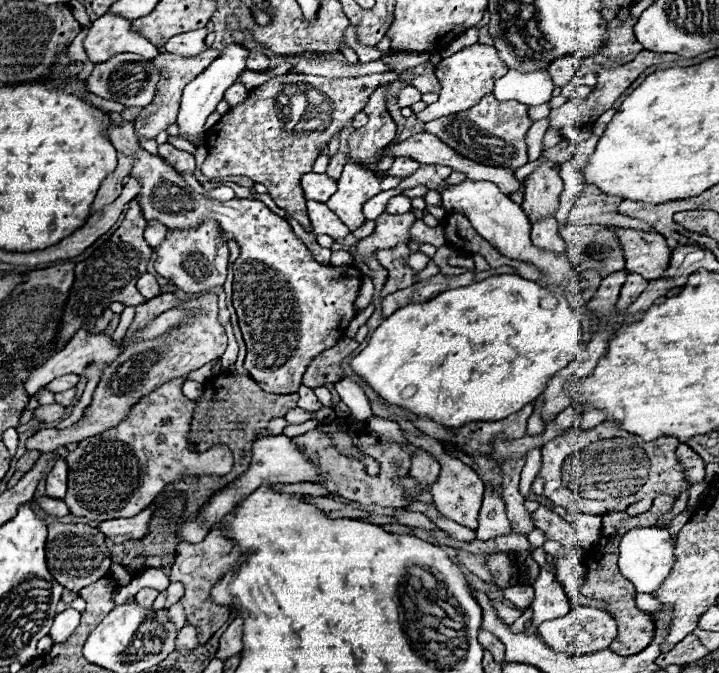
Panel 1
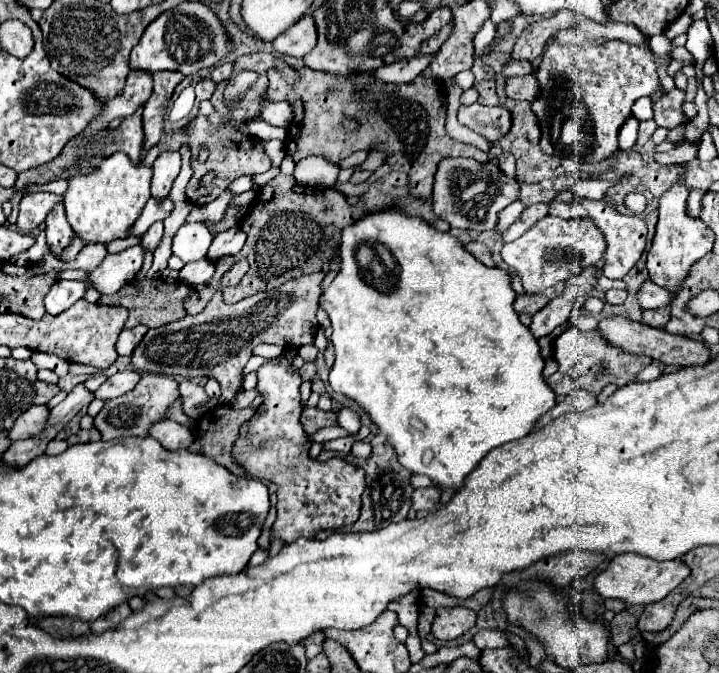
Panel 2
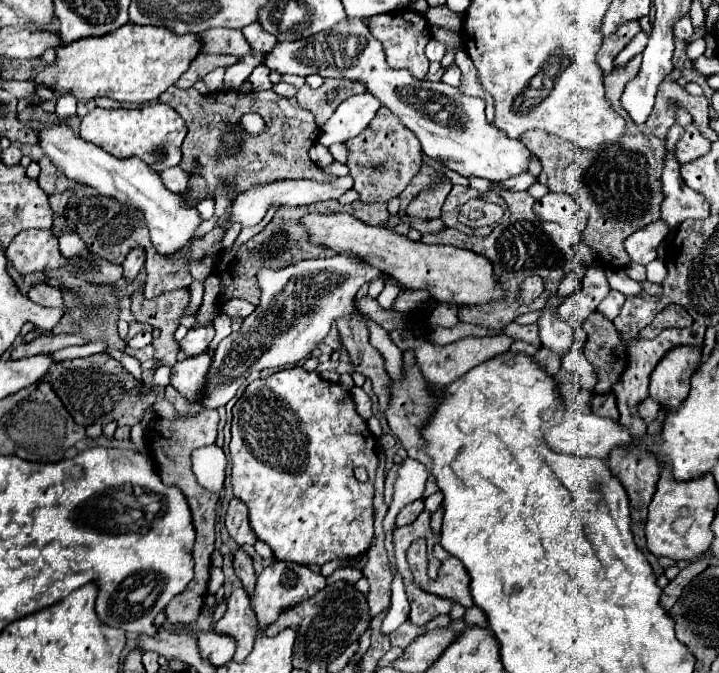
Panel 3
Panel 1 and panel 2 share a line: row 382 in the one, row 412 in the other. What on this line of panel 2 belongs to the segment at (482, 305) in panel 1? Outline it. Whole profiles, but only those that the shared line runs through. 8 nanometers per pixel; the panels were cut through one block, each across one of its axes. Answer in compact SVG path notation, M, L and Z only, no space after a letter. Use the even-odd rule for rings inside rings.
M380 210L380 212L372 212L372 214L352 222L350 226L346 226L342 230L340 258L342 258L340 274L332 280L332 284L320 296L320 306L326 310L332 330L334 330L330 340L334 344L336 360L330 370L328 382L330 382L332 390L356 400L370 414L372 422L380 428L382 434L388 436L388 442L396 448L398 462L404 468L412 470L414 474L426 474L426 476L434 478L438 488L452 486L454 490L458 490L458 488L462 488L464 478L478 466L478 462L492 448L498 448L506 442L524 438L532 430L534 422L556 404L556 394L550 390L550 386L546 386L544 376L542 376L544 360L540 356L540 346L538 346L536 338L530 334L530 330L518 320L518 314L512 308L514 298L516 298L516 294L512 290L512 278L508 276L508 272L500 270L500 268L484 266L458 242L456 236L452 236L448 232L438 232L426 220L422 220L418 216L406 216L404 210ZM368 240L384 244L390 250L390 254L394 256L394 260L390 264L386 262L386 270L372 270L370 274L366 274L358 266L356 246L360 242L368 242Z

